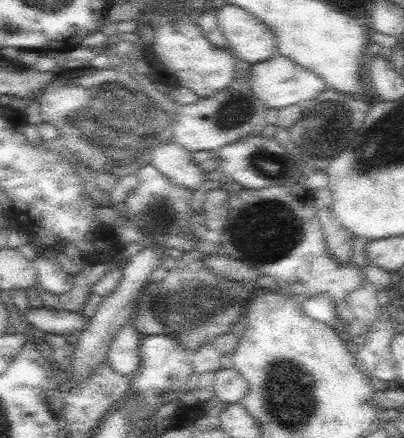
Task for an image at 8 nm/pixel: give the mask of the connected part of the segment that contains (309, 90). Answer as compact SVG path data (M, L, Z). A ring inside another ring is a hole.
M281 54L270 57L268 61L262 61L254 65L254 75L251 79L251 88L256 97L268 105L268 109L282 109L289 105L302 104L308 100L316 99L327 87L322 76L315 71L304 68L290 61Z

